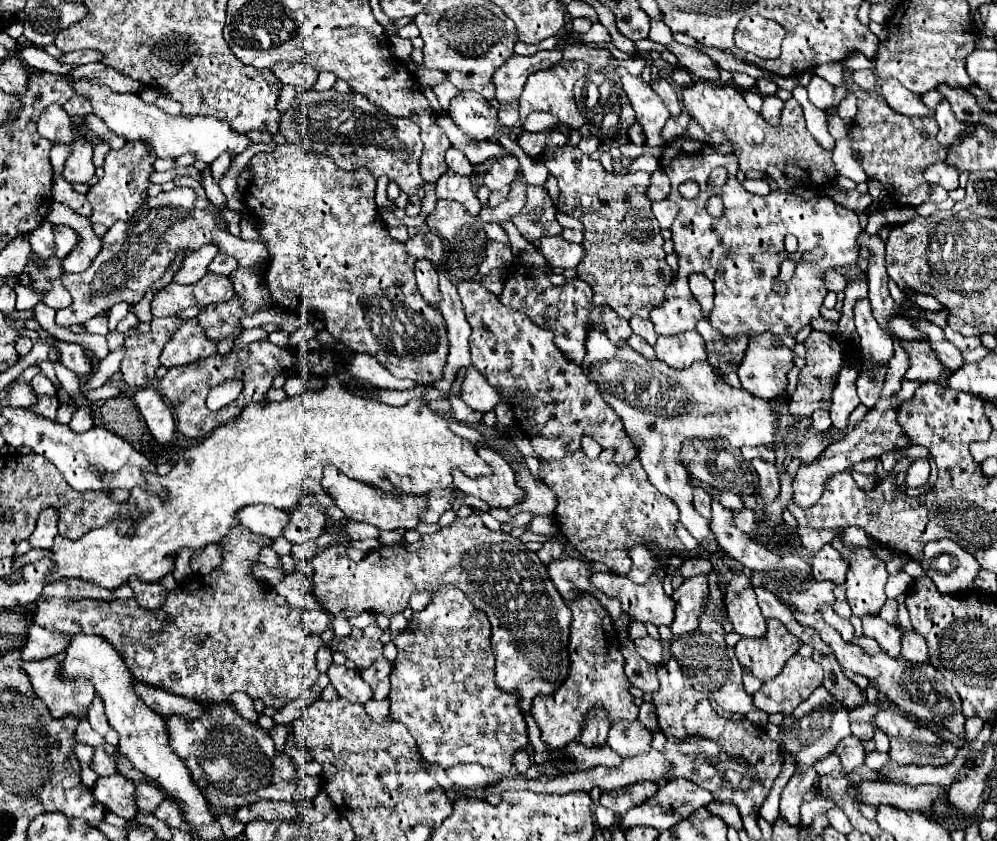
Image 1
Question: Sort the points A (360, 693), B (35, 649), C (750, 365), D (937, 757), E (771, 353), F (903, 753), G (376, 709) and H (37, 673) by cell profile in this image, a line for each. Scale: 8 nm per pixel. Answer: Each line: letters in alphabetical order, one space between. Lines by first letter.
A
B
C E
D F
G
H

